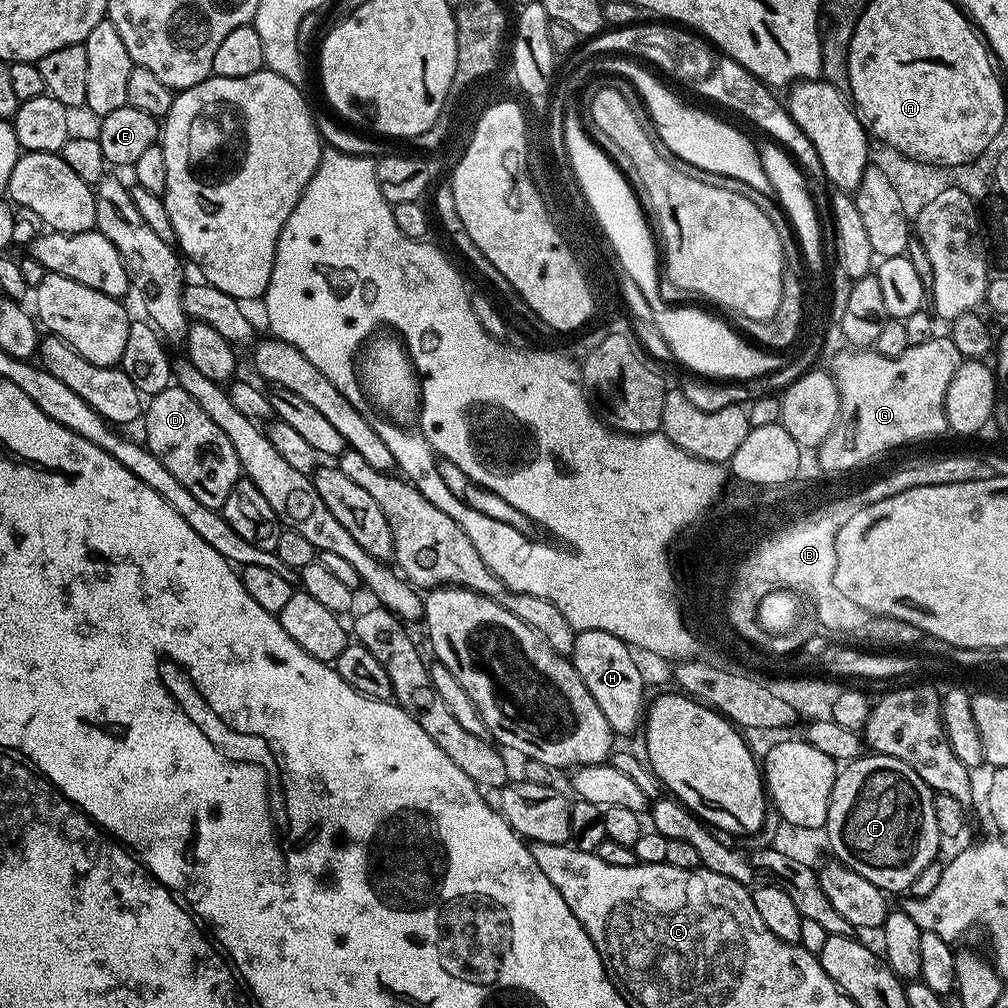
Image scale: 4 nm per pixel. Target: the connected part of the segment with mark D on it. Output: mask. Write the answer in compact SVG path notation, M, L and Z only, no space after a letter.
M170 386L147 401L146 411L142 416L143 424L146 447L157 456L162 466L170 470L178 482L204 506L215 510L223 509L226 498L230 498L230 490L234 490L234 486L242 479L242 469L234 446L230 446L230 438L226 438L226 434L222 434L222 430L214 426L210 414L206 414L206 410L202 410L202 406L198 406L198 402L190 398L186 390Z

